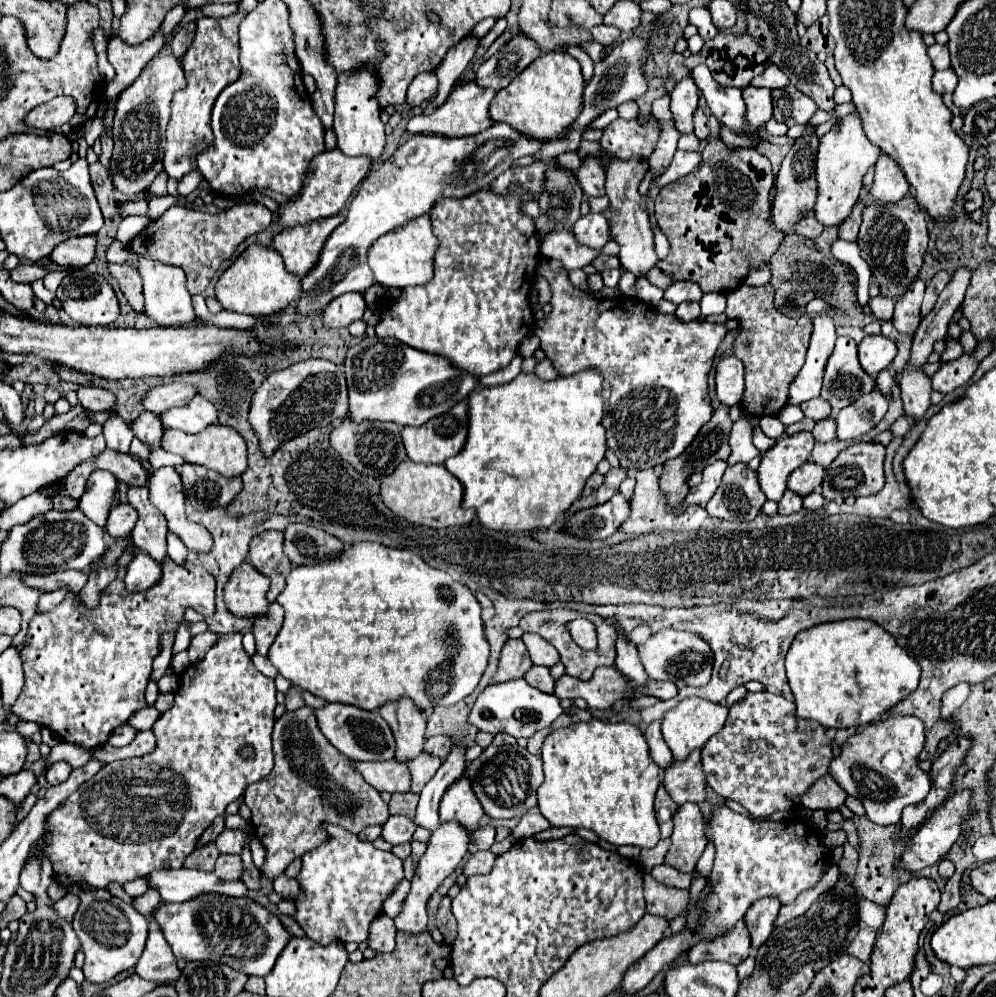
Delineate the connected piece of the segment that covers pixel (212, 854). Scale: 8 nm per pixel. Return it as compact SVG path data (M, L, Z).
M207 844L203 848L197 848L187 856L183 868L193 868L193 870L203 870L203 872L213 872L215 870L215 860L219 858L219 852L215 844Z

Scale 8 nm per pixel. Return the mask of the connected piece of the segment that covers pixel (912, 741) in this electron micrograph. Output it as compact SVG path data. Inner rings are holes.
M899 716L887 718L877 724L861 728L855 736L851 736L843 748L839 758L831 762L829 774L835 782L851 796L859 798L865 806L867 818L879 826L895 826L901 820L901 814L907 806L925 800L929 794L931 782L929 776L917 768L917 756L925 744L925 726L919 718ZM891 750L897 750L903 758L897 770L883 768L883 756Z

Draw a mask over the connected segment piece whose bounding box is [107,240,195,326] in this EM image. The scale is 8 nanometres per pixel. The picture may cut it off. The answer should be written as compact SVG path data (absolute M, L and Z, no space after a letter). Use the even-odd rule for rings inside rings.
M113 242L107 250L107 260L117 262L117 264L135 264L139 268L139 274L143 276L143 296L145 296L145 308L147 316L157 322L159 326L183 326L195 320L195 312L191 306L191 296L185 288L185 272L181 268L169 266L169 264L159 264L151 260L143 260L141 256L131 256L127 252L127 246L121 242Z

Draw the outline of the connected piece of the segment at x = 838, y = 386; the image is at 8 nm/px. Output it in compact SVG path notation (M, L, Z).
M843 336L837 338L835 350L825 368L825 380L821 396L831 404L835 412L853 404L863 394L875 390L875 378L869 376L857 360L857 344Z

